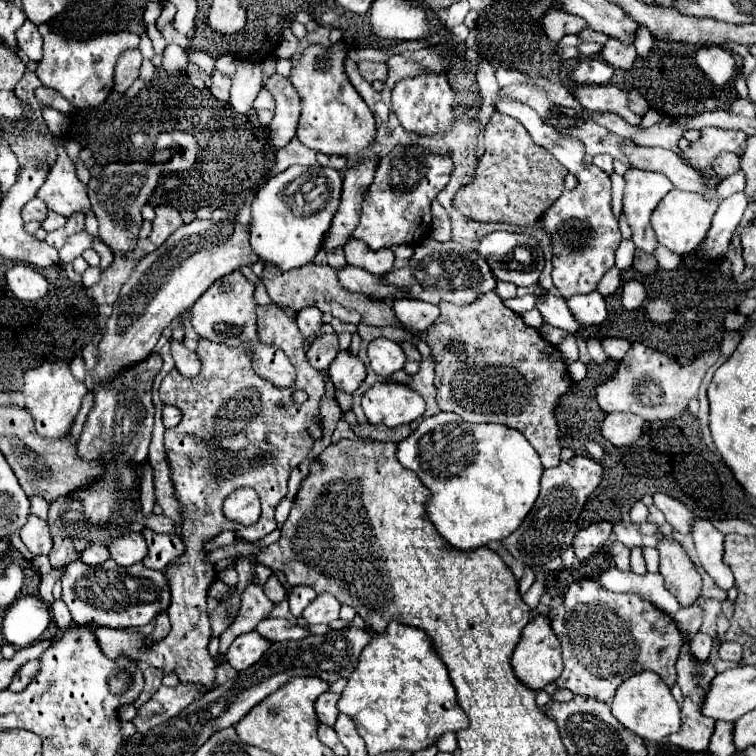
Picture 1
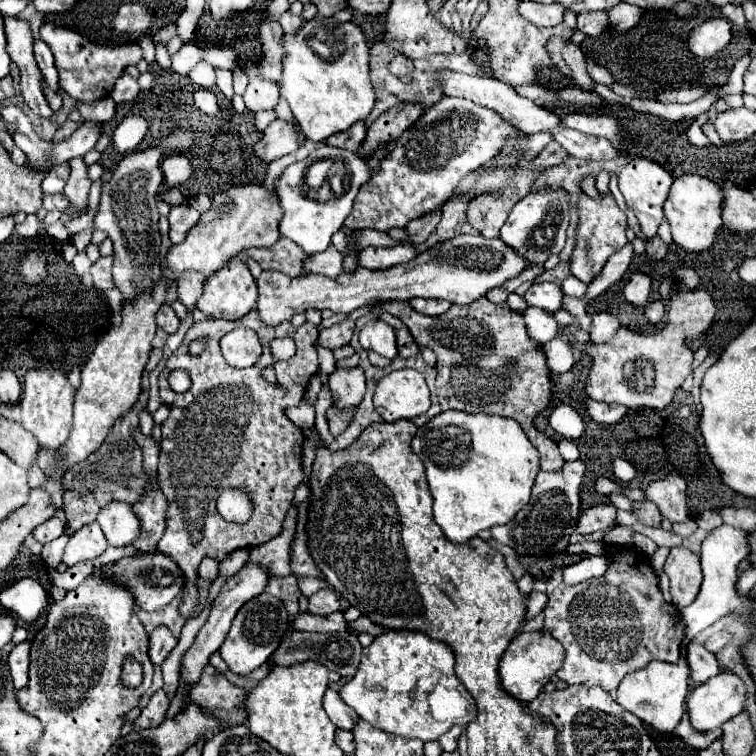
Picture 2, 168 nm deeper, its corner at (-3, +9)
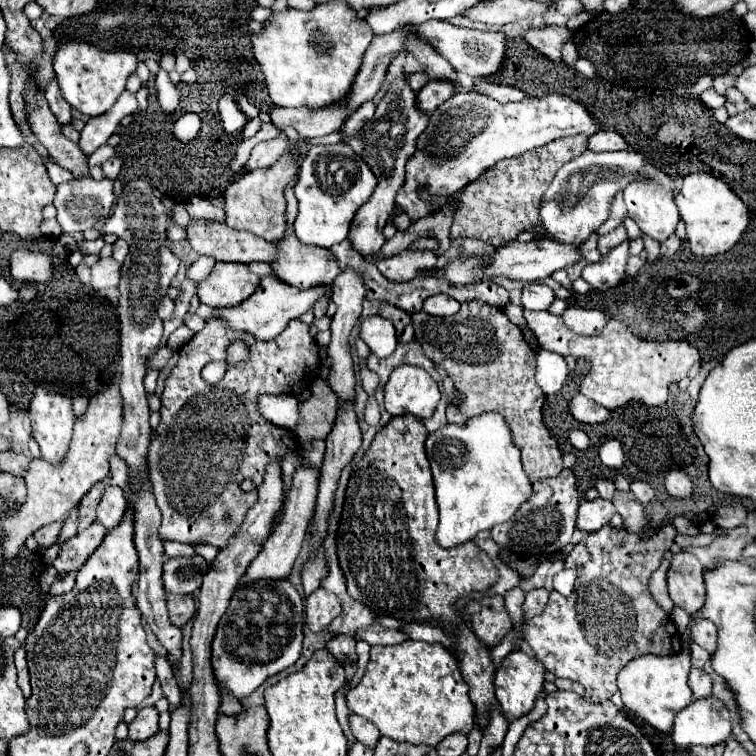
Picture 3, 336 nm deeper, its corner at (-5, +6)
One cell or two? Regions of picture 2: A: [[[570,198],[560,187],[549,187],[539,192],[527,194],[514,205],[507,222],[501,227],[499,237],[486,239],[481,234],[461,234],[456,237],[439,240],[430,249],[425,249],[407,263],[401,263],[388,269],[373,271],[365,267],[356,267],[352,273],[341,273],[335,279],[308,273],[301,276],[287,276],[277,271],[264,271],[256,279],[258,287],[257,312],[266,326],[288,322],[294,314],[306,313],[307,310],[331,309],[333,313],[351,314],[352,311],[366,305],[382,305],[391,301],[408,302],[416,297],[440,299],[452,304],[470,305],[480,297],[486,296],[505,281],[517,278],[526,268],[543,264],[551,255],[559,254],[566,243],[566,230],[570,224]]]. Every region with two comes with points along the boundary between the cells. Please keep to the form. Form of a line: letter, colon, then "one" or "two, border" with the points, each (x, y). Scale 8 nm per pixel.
A: two, border (497, 238), (500, 238), (515, 250), (527, 262), (528, 267)

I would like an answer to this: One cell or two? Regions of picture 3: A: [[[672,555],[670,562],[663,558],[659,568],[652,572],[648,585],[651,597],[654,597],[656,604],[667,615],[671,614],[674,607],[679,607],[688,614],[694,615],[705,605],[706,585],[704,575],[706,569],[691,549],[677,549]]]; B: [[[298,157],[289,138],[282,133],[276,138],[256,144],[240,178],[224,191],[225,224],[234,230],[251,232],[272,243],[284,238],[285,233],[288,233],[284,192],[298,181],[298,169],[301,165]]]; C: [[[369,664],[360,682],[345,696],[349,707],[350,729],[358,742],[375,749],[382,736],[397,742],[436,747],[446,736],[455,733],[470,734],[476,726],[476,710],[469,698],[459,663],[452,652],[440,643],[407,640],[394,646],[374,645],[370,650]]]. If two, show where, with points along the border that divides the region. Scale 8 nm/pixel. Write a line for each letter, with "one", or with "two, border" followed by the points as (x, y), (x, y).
A: two, border (670, 562), (665, 579), (668, 596), (675, 606)
B: two, border (290, 144), (271, 165), (243, 172)
C: two, border (351, 713), (362, 715), (368, 719), (382, 735)

